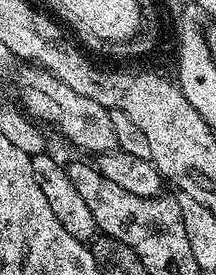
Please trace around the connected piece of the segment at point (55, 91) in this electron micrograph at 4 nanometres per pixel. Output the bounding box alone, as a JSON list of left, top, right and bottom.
[20,65,117,153]

